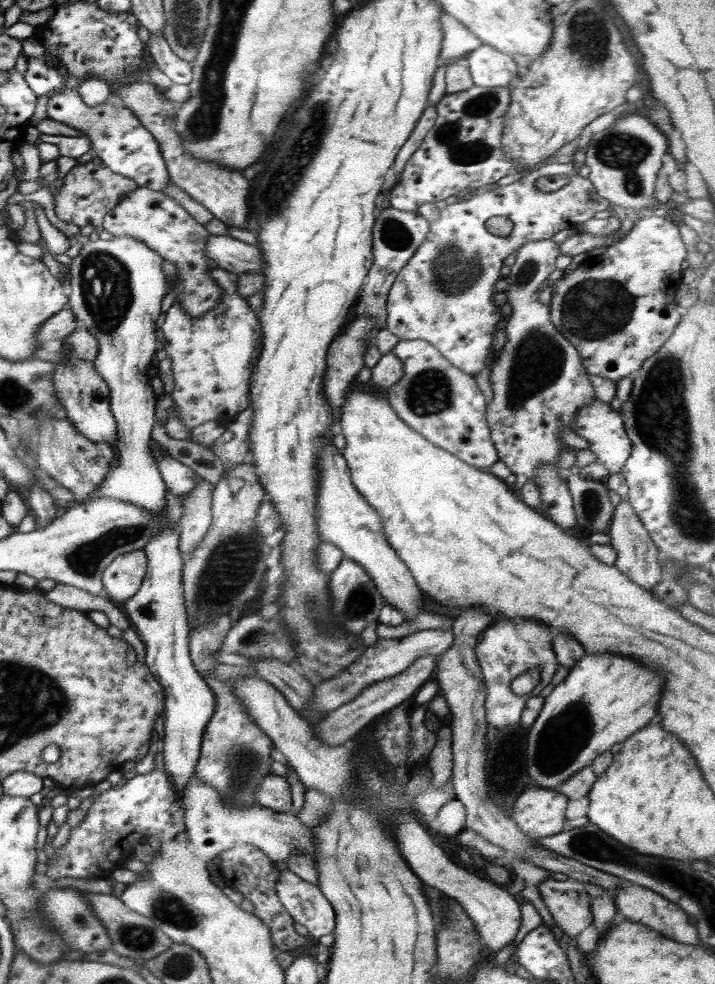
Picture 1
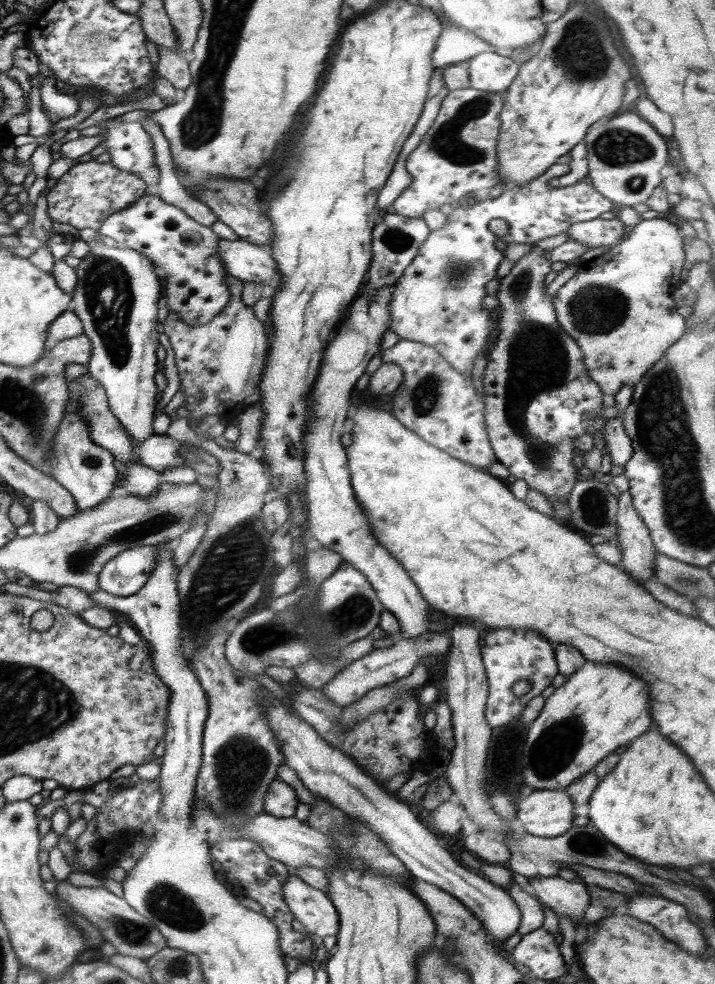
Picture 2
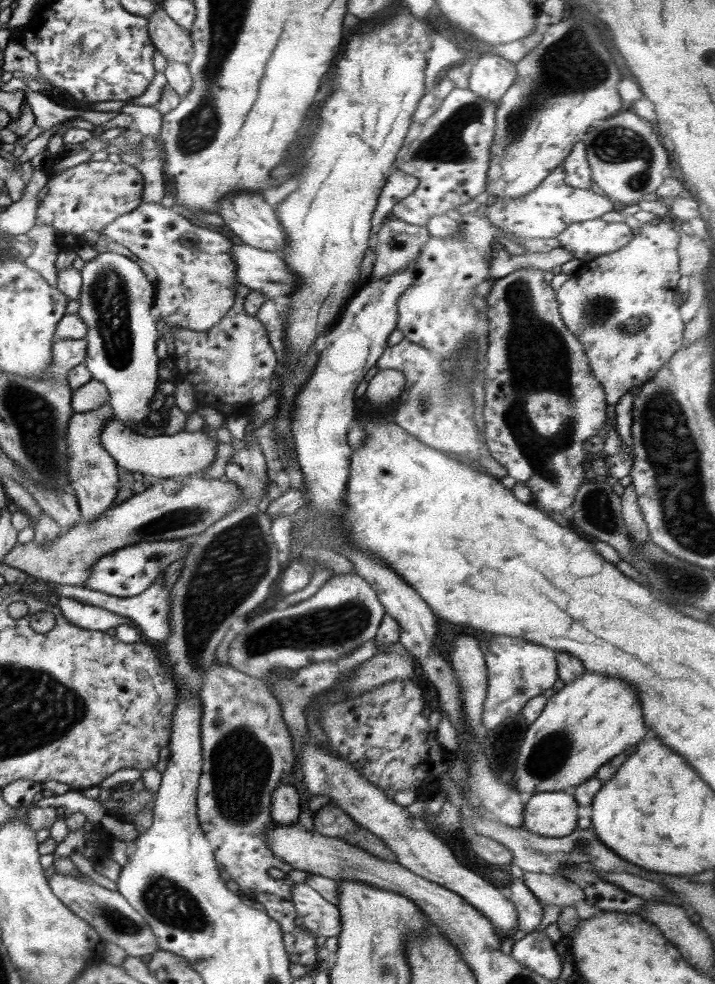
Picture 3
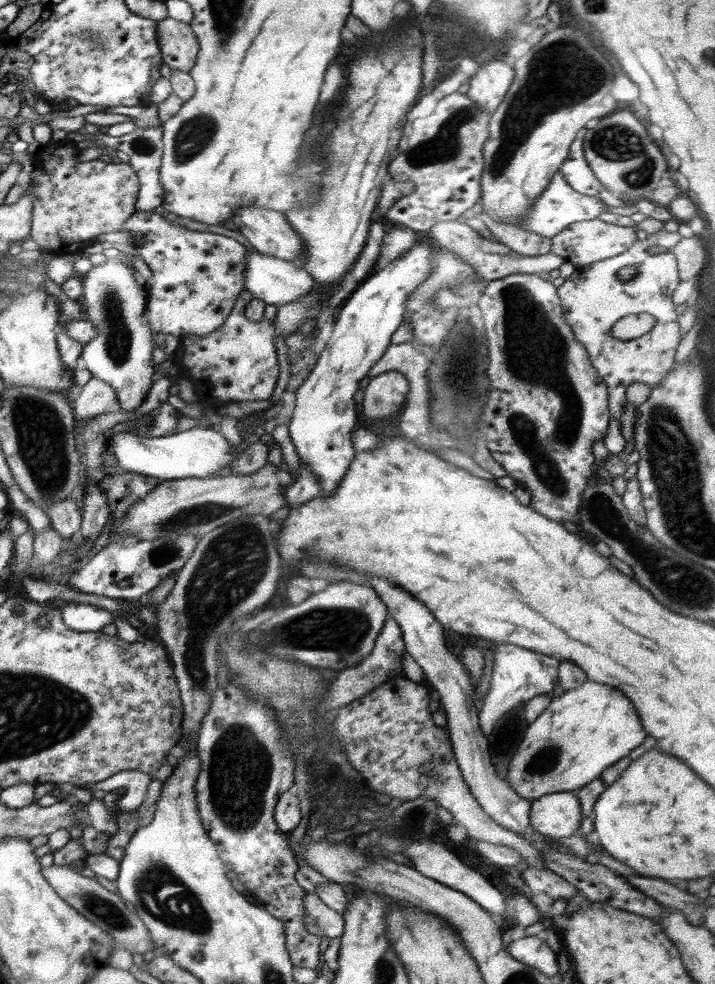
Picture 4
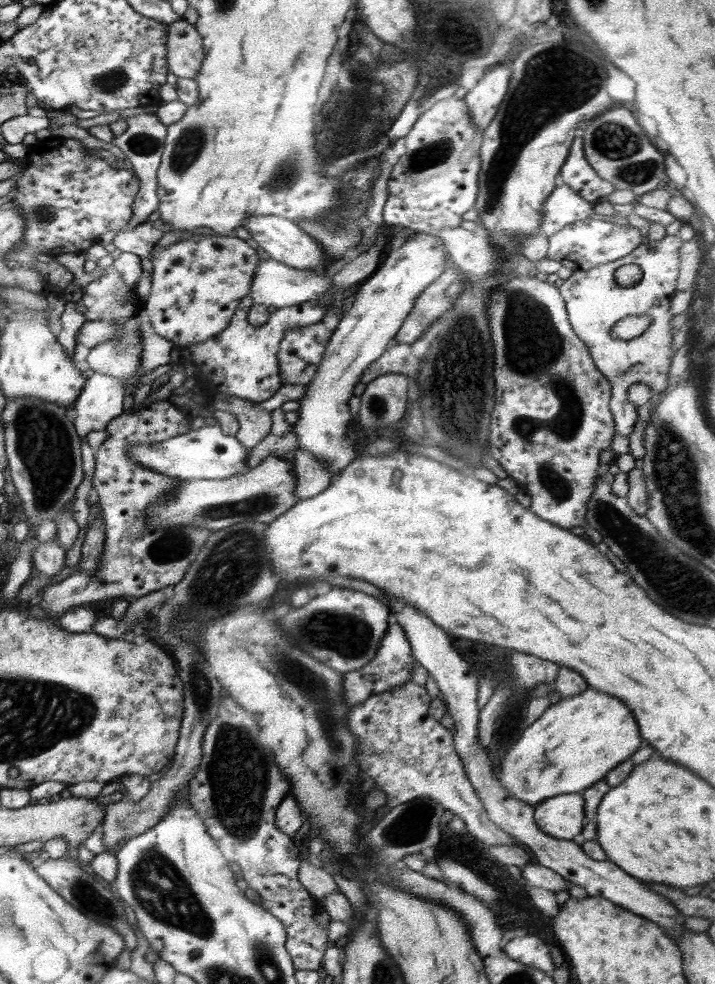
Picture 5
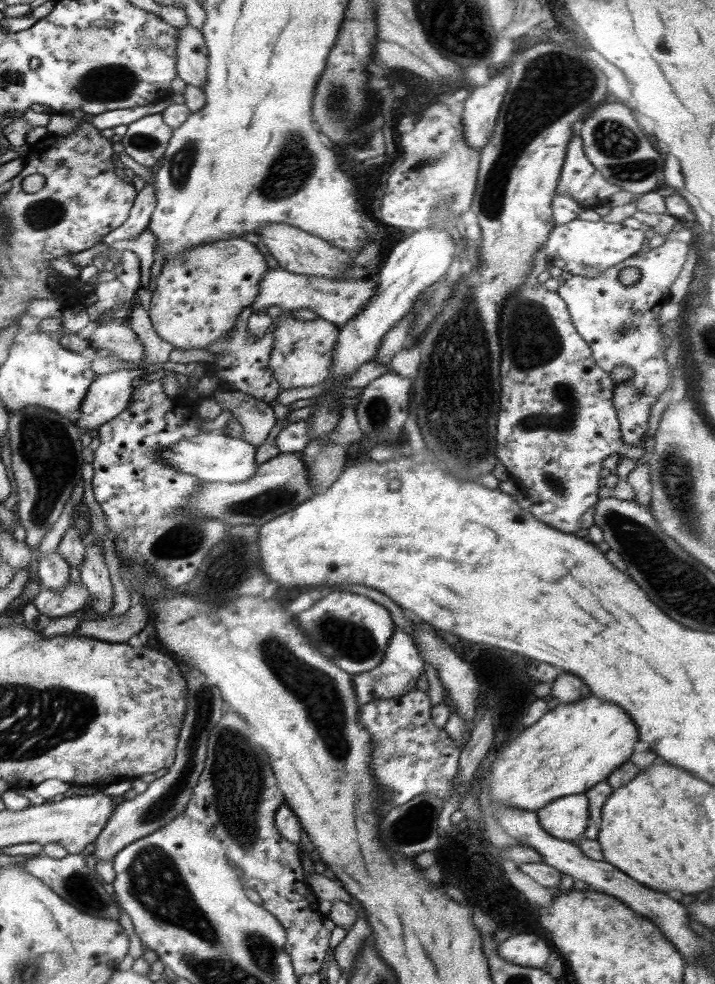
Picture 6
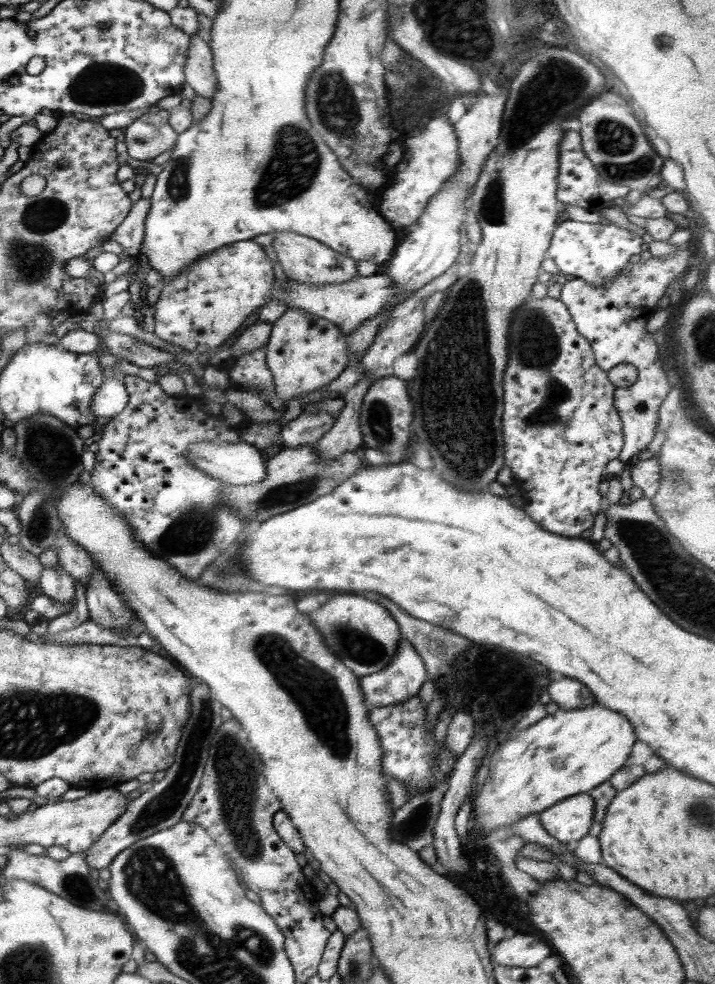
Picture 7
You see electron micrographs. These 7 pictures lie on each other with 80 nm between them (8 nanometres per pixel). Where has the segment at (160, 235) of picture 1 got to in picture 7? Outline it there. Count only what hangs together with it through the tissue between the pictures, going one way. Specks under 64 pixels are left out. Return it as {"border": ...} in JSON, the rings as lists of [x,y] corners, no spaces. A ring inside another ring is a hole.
{"border":[[[252,239],[226,244],[197,258],[175,276],[170,276],[169,280],[164,277],[161,281],[162,292],[154,307],[156,336],[189,352],[195,350],[197,353],[204,353],[208,348],[224,349],[228,338],[236,334],[244,322],[250,322],[252,314],[260,311],[271,295],[275,281],[274,269],[262,247]]]}

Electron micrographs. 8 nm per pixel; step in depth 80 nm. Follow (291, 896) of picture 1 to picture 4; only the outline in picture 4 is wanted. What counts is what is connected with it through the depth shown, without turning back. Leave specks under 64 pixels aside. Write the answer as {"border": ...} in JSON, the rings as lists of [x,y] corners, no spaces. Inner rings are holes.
{"border":[[[305,892],[305,914],[314,917],[320,930],[328,938],[338,938],[344,932],[345,920],[340,912],[332,910],[316,893]]]}

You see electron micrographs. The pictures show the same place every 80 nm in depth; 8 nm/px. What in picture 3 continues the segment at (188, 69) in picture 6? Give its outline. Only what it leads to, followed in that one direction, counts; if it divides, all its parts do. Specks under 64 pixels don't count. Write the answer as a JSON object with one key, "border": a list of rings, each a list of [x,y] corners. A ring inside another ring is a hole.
{"border":[[[156,2],[157,8],[155,8],[154,13],[150,15],[148,19],[148,34],[150,40],[158,51],[162,53],[162,56],[166,61],[174,61],[178,63],[184,63],[188,65],[193,55],[192,40],[186,30],[182,30],[178,25],[174,23],[174,20],[171,20],[167,15],[165,10],[161,5]]]}

